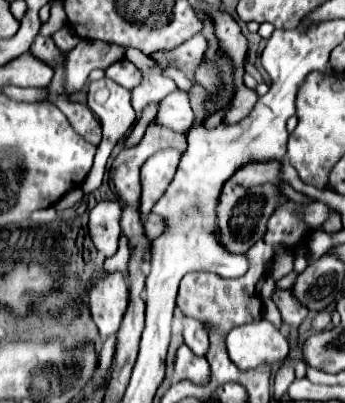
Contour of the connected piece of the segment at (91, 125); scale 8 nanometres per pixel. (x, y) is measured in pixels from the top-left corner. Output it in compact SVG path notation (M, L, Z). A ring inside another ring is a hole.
M55 71L55 79L49 87L53 103L65 113L65 117L71 121L73 129L83 135L89 143L99 145L101 143L101 123L93 117L89 107L83 107L79 103L71 103L67 97L63 97L63 71Z

